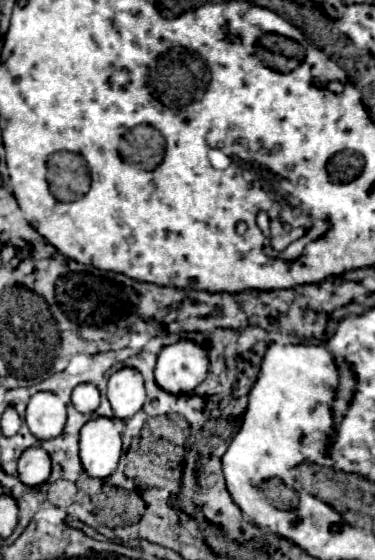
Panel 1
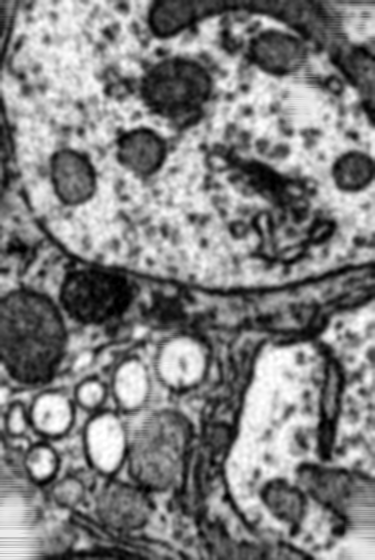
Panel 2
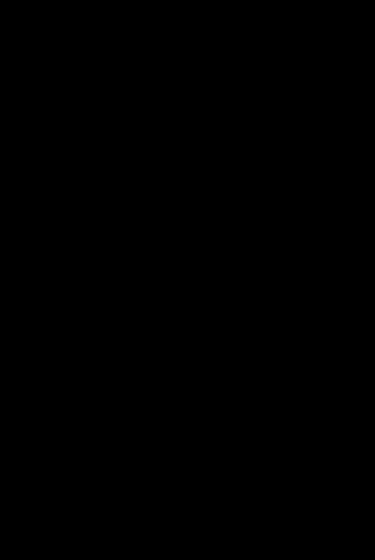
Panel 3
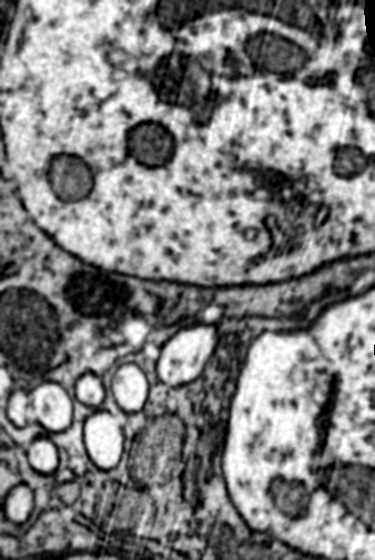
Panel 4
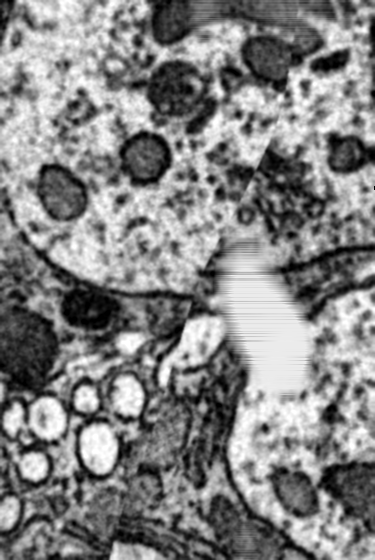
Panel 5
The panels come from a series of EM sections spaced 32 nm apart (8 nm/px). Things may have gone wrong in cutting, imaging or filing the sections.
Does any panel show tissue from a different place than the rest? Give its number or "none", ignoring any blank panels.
none

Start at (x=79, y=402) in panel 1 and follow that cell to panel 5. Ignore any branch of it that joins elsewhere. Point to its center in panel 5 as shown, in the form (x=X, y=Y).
(x=87, y=402)

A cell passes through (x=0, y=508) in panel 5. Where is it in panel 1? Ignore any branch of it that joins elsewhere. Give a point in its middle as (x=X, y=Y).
(x=1, y=521)

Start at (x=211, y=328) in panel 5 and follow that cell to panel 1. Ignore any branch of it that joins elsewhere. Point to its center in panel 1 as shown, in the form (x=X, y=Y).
(x=181, y=367)

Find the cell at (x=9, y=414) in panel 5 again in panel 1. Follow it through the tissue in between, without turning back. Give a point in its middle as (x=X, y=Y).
(x=11, y=424)

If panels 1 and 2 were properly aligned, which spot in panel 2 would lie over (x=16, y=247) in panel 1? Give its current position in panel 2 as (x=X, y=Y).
(x=25, y=248)

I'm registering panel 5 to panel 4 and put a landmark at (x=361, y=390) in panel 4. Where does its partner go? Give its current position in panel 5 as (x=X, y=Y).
(x=372, y=382)

